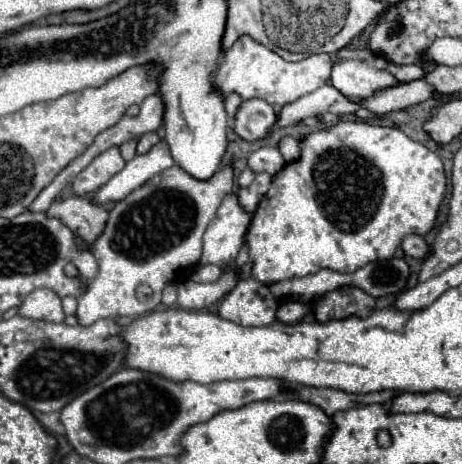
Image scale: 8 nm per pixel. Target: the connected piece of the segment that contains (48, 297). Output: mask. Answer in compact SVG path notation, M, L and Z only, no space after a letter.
M35 289L31 295L27 295L25 303L19 309L19 315L51 323L65 321L65 313L61 309L61 297L51 289Z

